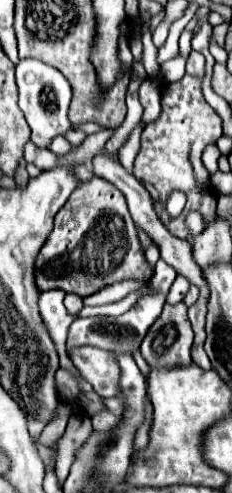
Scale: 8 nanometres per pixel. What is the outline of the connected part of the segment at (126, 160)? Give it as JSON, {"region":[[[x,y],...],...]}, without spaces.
{"region":[[[137,124],[135,128],[133,128],[133,132],[129,134],[129,138],[127,138],[127,142],[119,148],[119,160],[121,160],[121,164],[131,172],[131,168],[133,168],[133,160],[135,160],[135,156],[139,154],[139,148],[141,148],[141,132],[143,132],[143,128],[141,128],[141,124]]]}

